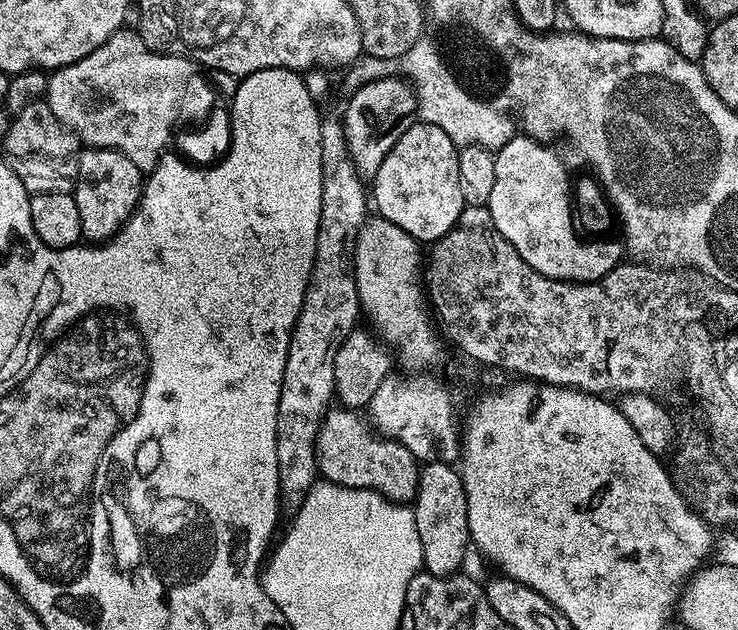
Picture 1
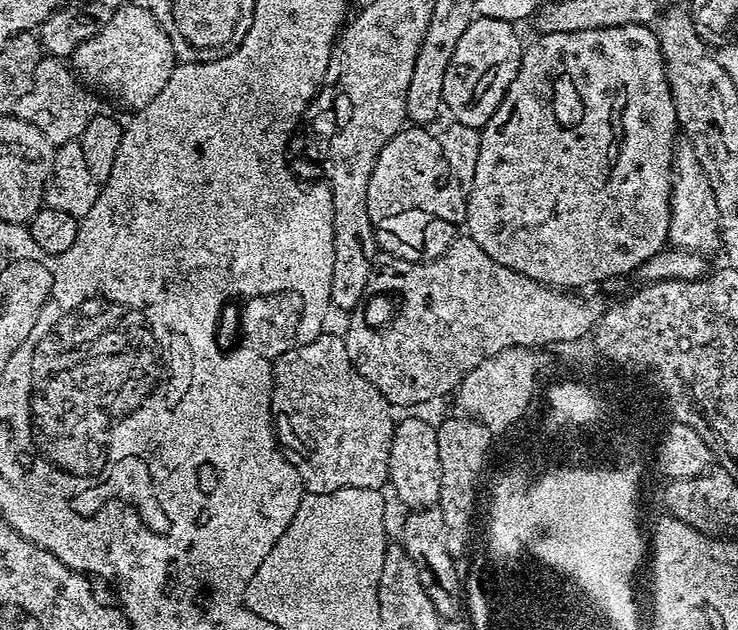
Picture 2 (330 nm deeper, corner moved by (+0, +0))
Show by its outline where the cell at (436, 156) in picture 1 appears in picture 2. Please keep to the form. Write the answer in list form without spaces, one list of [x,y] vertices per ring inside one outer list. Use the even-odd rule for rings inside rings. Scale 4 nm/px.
[[[408,126],[384,147],[376,160],[374,174],[370,174],[368,213],[376,231],[379,251],[388,252],[403,260],[437,260],[452,245],[452,241],[461,235],[462,225],[468,218],[468,198],[458,179],[451,173],[435,135],[432,137],[423,127]]]

